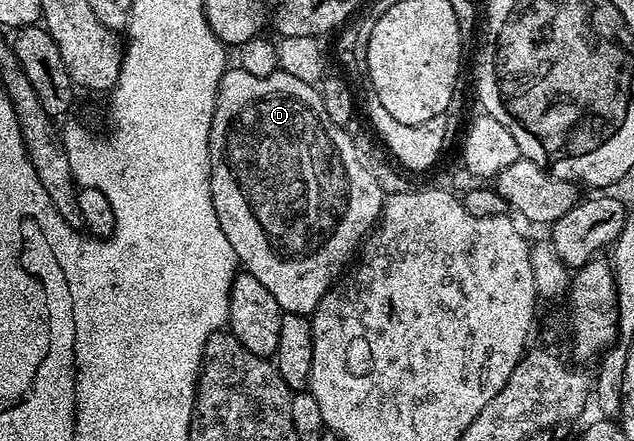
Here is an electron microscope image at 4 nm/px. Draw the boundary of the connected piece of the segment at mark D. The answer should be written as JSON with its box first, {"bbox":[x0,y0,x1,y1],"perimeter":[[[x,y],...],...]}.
{"bbox":[209,66,386,316],"perimeter":[[[240,66],[226,70],[215,98],[209,148],[213,209],[240,267],[267,286],[282,313],[309,316],[381,219],[386,194],[359,166],[344,127],[327,118],[320,91],[280,70],[266,76],[247,74]]]}

